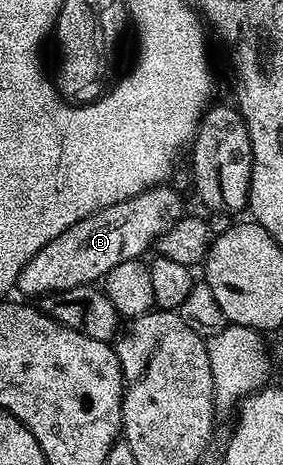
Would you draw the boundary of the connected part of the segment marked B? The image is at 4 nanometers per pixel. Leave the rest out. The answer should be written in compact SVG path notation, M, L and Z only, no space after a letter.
M170 185L149 187L141 195L108 205L64 229L60 237L48 241L48 245L24 265L16 284L17 290L41 297L51 291L88 287L105 280L108 272L116 269L120 261L142 259L145 251L157 244L166 228L177 223L184 214L181 197L166 186Z

